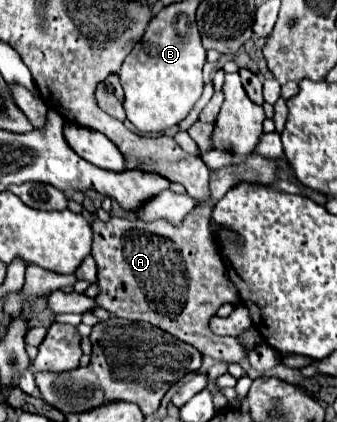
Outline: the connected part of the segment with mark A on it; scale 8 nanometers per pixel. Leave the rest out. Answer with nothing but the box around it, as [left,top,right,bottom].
[91,156,279,362]

